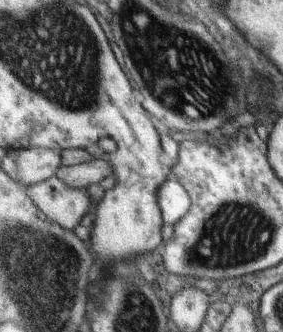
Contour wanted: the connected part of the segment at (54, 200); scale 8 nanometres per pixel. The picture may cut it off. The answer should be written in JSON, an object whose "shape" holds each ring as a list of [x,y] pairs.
{"shape":[[[56,175],[26,188],[50,220],[75,231],[92,205],[87,188],[70,186]]]}

